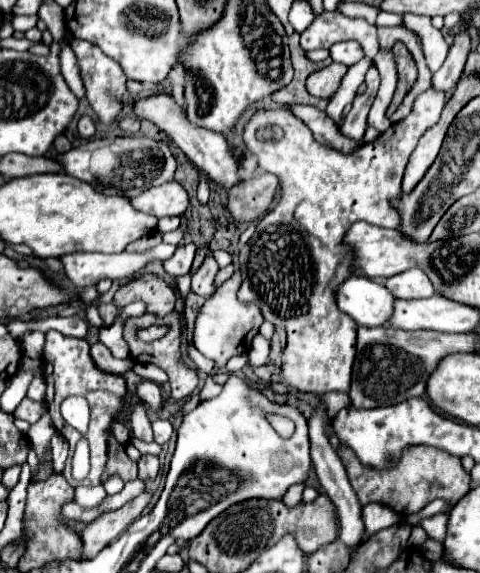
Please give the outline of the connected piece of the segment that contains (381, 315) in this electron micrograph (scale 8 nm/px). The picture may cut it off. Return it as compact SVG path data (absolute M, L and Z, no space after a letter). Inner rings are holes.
M350 276L336 288L336 304L360 326L386 326L394 296L370 278Z

